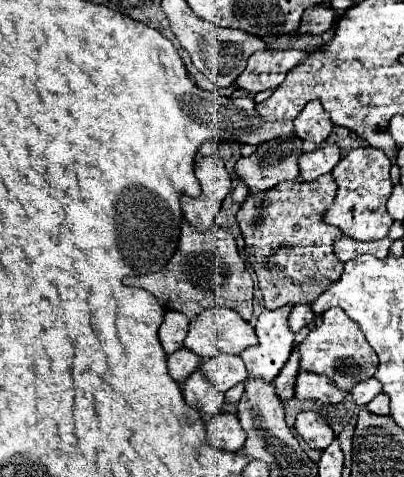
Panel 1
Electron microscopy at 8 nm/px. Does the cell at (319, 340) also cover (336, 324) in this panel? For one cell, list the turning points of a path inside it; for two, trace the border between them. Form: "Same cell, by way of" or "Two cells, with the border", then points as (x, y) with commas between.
Same cell, by way of (328, 330)

